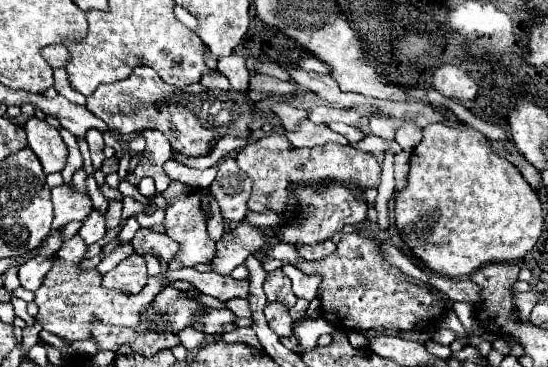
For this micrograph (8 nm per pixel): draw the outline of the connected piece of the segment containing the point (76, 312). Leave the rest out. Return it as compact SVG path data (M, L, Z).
M74 235L72 239L64 241L62 249L54 255L52 267L46 273L42 285L36 291L36 305L38 305L38 323L44 331L62 337L64 341L72 343L78 339L88 339L88 329L92 327L92 321L108 321L108 325L120 325L120 327L132 327L140 323L140 313L148 309L152 303L152 297L156 297L166 283L172 283L170 279L160 273L158 277L150 277L150 283L142 289L142 293L132 295L124 291L110 291L104 289L102 273L98 269L82 269L80 263L86 259L88 245L80 235Z

